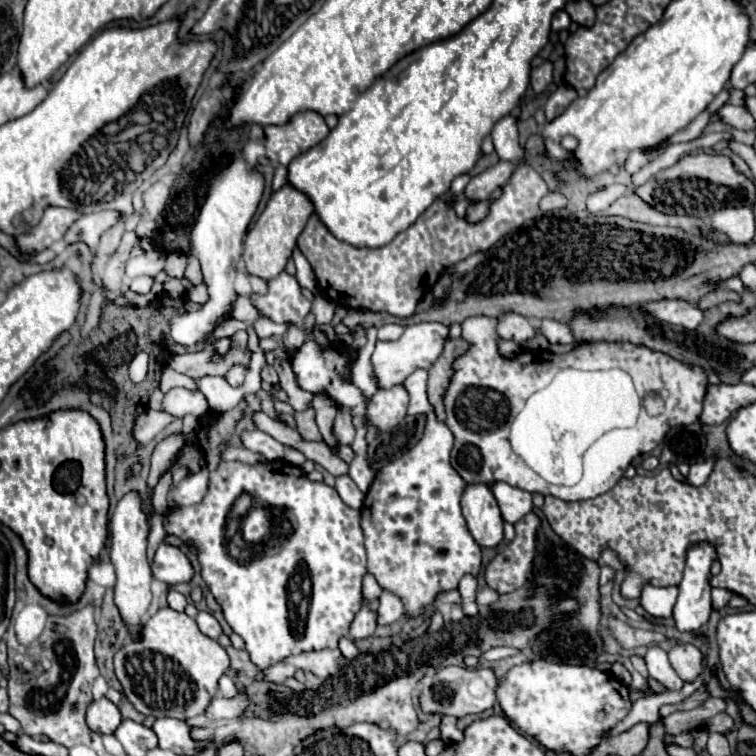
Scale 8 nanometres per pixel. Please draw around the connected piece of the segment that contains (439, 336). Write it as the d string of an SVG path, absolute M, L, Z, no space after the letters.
M420 322L420 324L406 326L404 334L394 342L376 344L376 350L372 354L372 364L374 364L374 372L376 372L380 388L390 388L394 384L400 384L412 372L416 372L420 368L428 370L442 354L446 340L448 340L448 326L438 324L438 322Z

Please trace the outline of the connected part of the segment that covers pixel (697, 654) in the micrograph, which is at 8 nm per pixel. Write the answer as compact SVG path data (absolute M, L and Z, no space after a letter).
M684 642L674 644L668 650L668 658L682 680L694 680L700 674L702 652L694 644L684 644Z

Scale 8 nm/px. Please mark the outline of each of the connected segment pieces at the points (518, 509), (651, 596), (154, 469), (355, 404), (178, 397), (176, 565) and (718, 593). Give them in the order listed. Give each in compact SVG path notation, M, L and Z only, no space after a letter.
M494 482L492 492L494 492L494 498L500 506L502 518L506 522L514 524L522 516L526 516L526 512L532 512L532 494L530 492L514 488L506 482Z
M644 584L640 592L640 604L656 618L668 618L672 616L672 606L678 596L676 586L654 586Z
M180 434L168 436L166 440L158 442L158 446L156 446L154 454L152 454L152 466L150 466L150 478L148 478L150 488L154 488L158 478L160 478L160 474L172 466L174 458L182 450L182 446L184 446L184 442L182 442Z
M306 334L306 340L304 344L294 350L292 354L292 372L296 374L298 378L298 386L306 392L312 392L312 394L318 394L318 392L324 392L326 396L330 396L330 400L336 404L336 406L346 406L350 408L352 412L352 422L354 422L354 428L356 428L356 438L352 442L352 450L356 452L356 458L352 460L350 464L350 472L348 476L356 482L356 486L360 488L362 494L368 492L372 480L374 480L374 468L370 466L370 460L368 460L368 442L366 442L366 424L368 424L368 416L366 416L366 396L362 394L362 390L354 384L352 380L352 368L356 364L356 354L350 350L350 354L346 354L346 350L340 346L340 344L334 344L334 346L326 346L322 348L312 334Z
M174 388L170 390L166 396L164 396L164 402L162 402L164 410L178 416L178 418L184 418L186 414L194 414L194 416L200 416L208 410L208 402L204 398L202 392L190 392L186 388Z
M160 542L154 560L150 562L150 568L152 568L152 576L166 584L190 582L194 574L190 560L176 546L170 546L166 542Z
M714 588L712 590L712 604L716 610L722 610L730 598L732 598L732 592L726 588Z

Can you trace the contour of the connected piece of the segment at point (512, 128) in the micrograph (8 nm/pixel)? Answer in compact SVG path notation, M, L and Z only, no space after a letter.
M506 116L492 128L494 150L502 160L522 160L522 146L518 142L516 118Z

